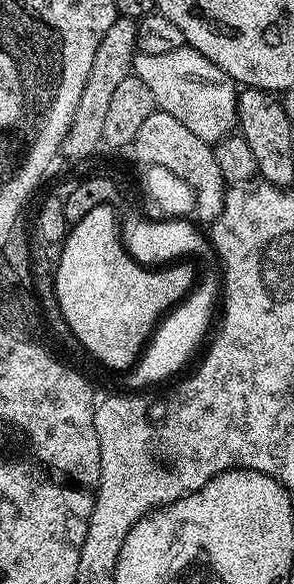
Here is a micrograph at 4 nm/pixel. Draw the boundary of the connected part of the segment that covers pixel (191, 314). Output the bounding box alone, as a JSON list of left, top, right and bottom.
[126,276,221,391]

